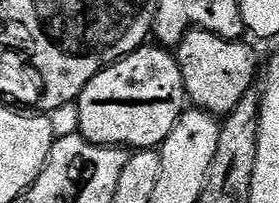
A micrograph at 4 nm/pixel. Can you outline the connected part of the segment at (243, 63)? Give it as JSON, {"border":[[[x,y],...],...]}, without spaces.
{"border":[[[192,29],[187,33],[181,44],[176,47],[176,56],[180,75],[184,79],[187,98],[197,108],[203,109],[206,113],[215,115],[227,115],[233,112],[242,99],[255,88],[254,80],[259,80],[260,65],[258,69],[258,57],[250,45],[245,45],[245,40],[239,39],[229,41],[212,31],[203,29]]]}

